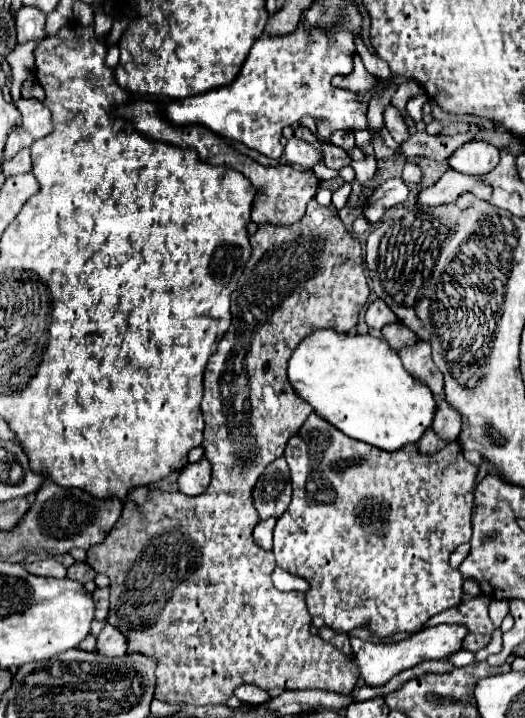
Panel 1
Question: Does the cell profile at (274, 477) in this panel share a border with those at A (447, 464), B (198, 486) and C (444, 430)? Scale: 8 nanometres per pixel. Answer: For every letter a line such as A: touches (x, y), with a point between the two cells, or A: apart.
A: touches (291, 485)
B: apart
C: apart

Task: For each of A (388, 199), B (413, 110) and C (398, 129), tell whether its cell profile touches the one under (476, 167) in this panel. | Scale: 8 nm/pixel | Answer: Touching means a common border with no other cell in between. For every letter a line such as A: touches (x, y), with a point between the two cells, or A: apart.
A: apart
B: apart
C: apart

